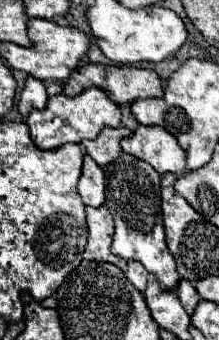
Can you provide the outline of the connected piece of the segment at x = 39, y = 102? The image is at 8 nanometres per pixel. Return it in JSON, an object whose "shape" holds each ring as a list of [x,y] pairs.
{"shape":[[[29,76],[27,82],[25,82],[25,88],[21,92],[19,112],[23,116],[27,116],[29,110],[33,110],[33,108],[45,108],[45,104],[47,104],[47,92],[45,92],[43,82],[39,82],[37,78]]]}

